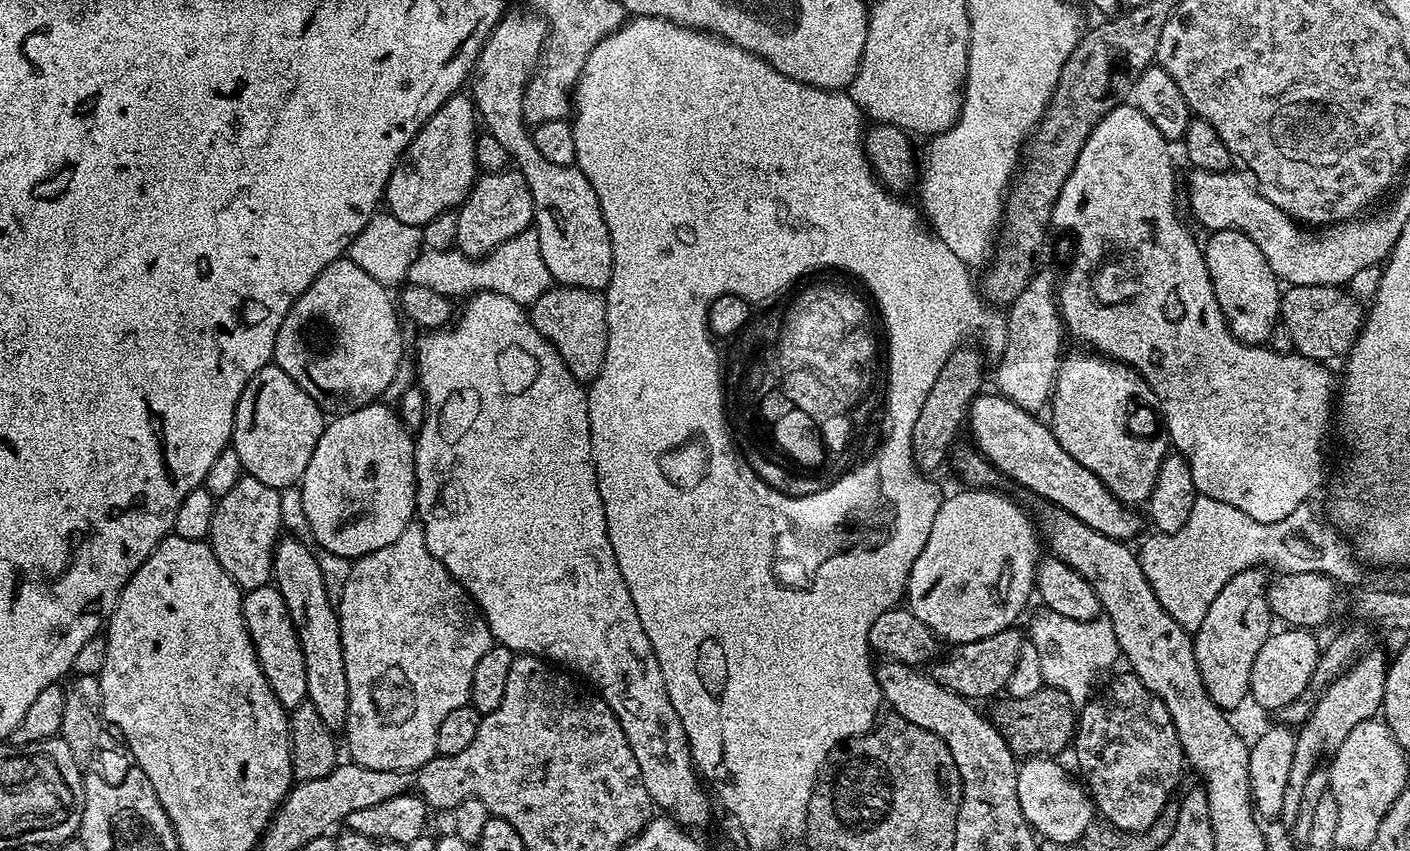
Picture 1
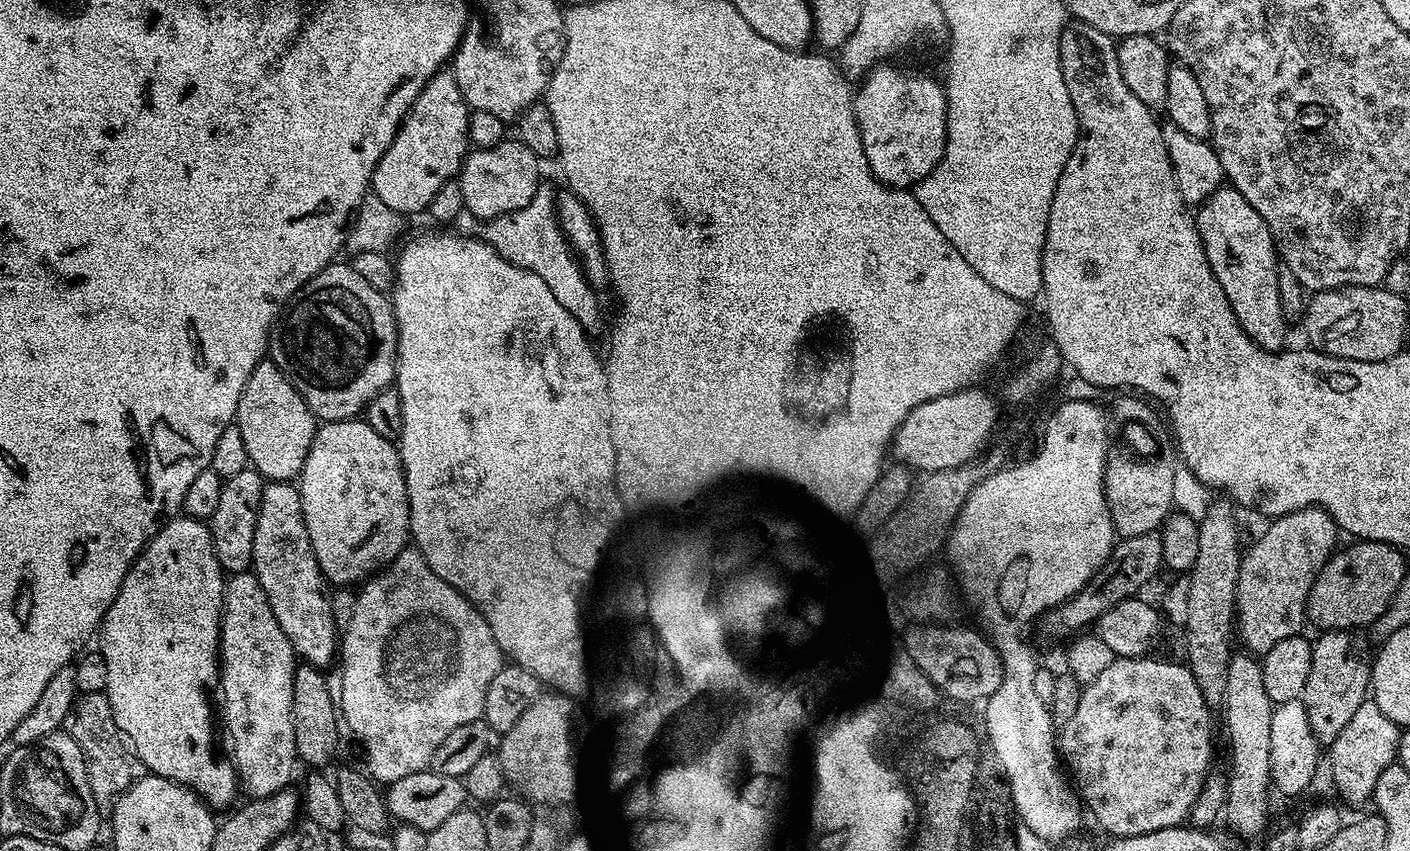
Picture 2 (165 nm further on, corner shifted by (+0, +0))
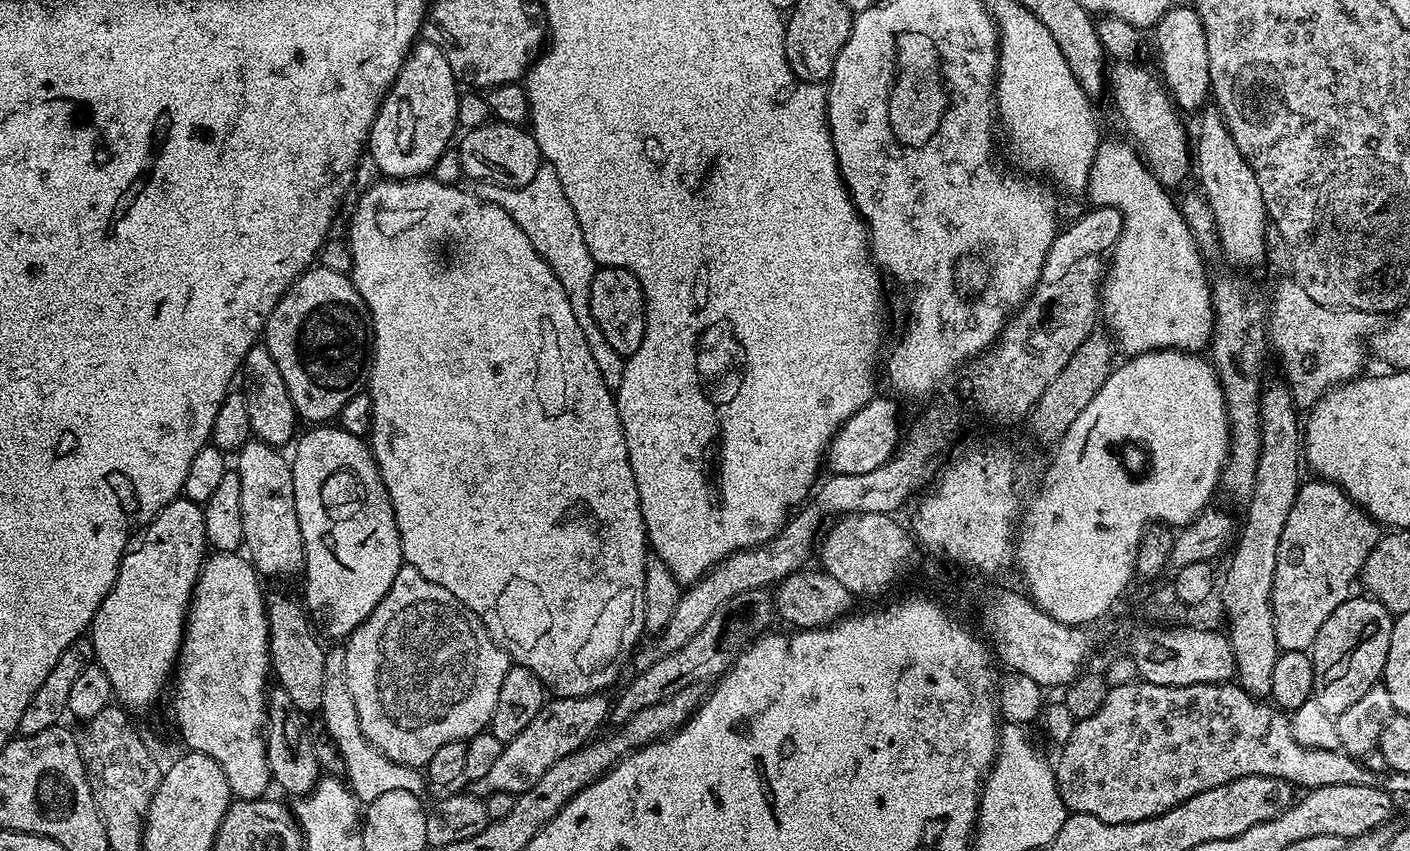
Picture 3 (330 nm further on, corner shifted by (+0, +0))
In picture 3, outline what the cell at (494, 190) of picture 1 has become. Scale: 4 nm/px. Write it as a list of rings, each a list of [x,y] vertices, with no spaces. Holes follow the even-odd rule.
[[[489,122],[465,131],[464,141],[458,144],[464,176],[469,181],[486,180],[490,184],[500,184],[503,188],[526,186],[538,174],[542,157],[536,137],[527,127],[518,124]]]

